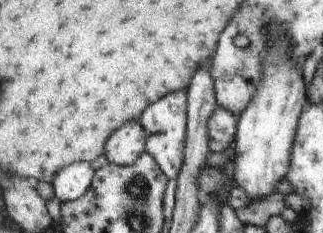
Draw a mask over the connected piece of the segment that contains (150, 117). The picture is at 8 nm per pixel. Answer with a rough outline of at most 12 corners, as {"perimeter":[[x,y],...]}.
{"perimeter":[[186,90],[166,94],[138,122],[146,151],[170,179],[185,159]]}

